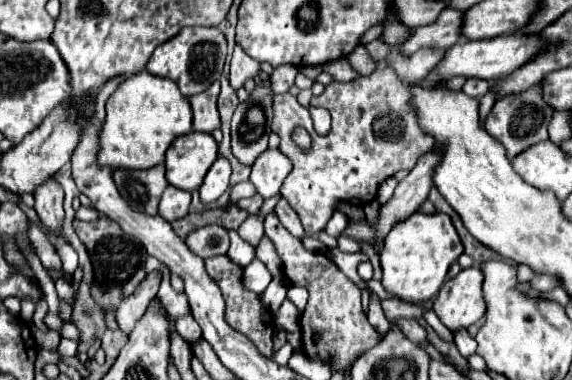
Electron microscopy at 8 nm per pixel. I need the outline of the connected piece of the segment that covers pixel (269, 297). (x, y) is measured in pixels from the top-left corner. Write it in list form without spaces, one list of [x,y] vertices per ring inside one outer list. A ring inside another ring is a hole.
[[[274,277],[272,283],[266,287],[266,291],[260,295],[260,301],[262,305],[270,311],[270,313],[276,313],[280,303],[286,299],[286,289],[288,289],[288,283],[284,277]]]

